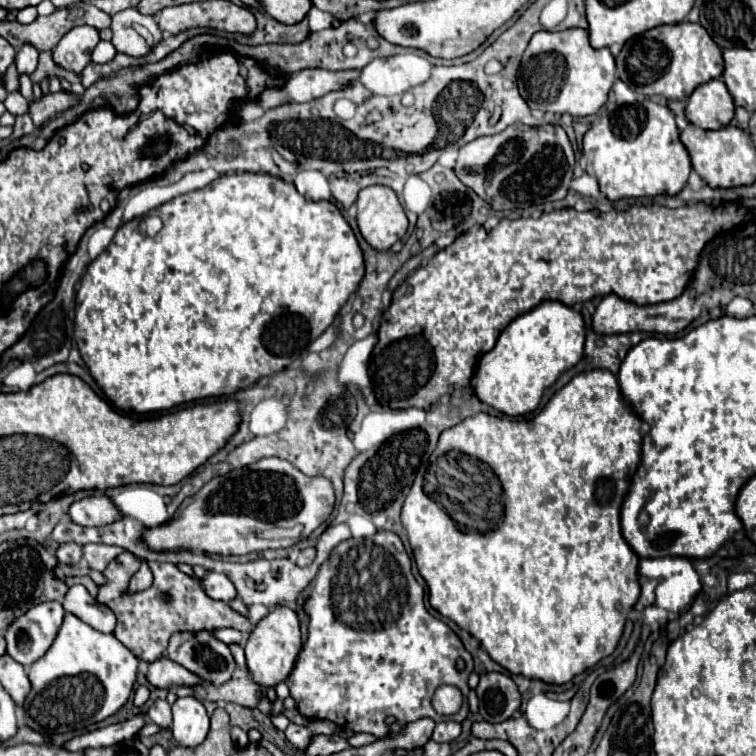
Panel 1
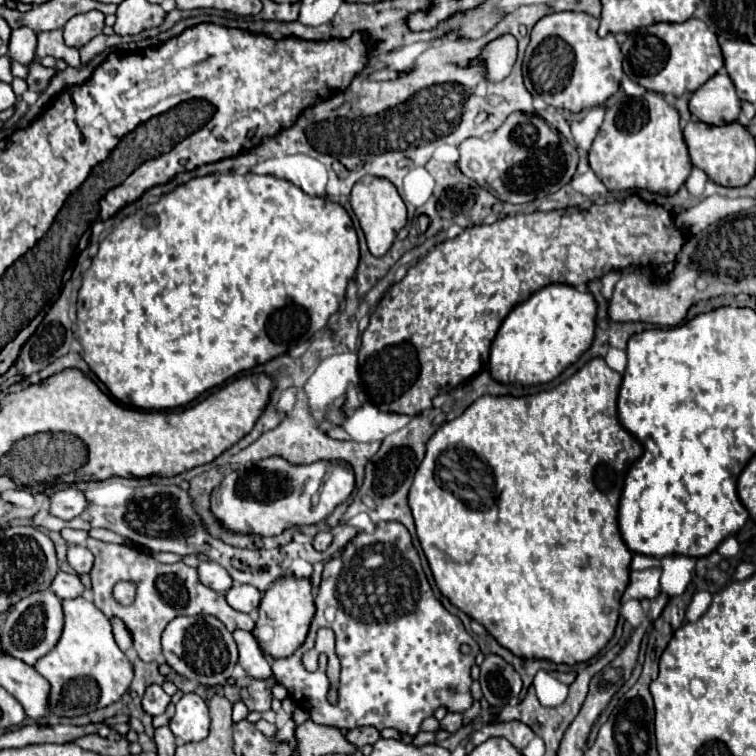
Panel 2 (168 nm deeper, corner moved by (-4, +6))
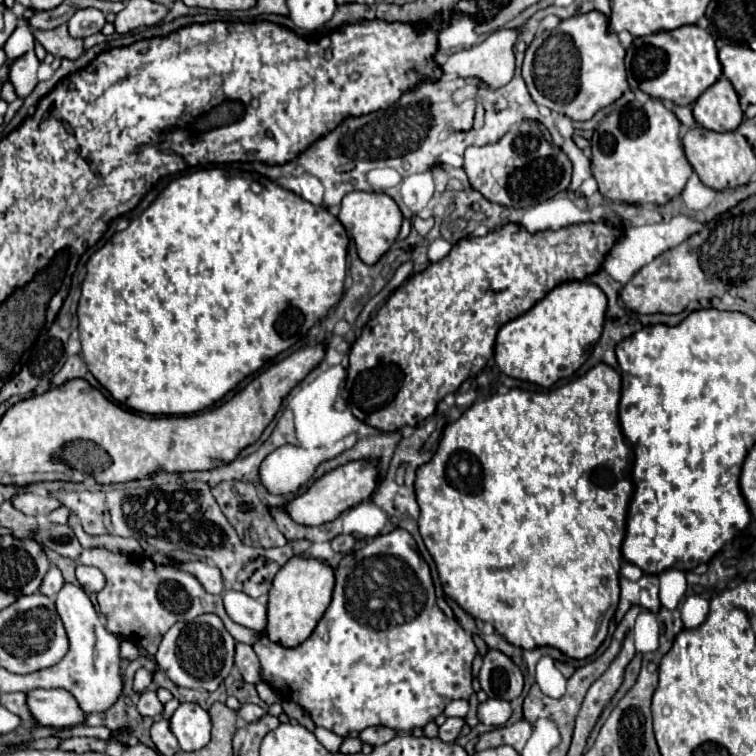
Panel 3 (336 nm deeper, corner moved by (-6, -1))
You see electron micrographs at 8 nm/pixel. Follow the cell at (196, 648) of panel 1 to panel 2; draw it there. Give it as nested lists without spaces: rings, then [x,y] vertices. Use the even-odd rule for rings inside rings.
[[[176,616],[162,632],[162,654],[174,672],[206,686],[224,684],[238,662],[232,634],[216,616]]]

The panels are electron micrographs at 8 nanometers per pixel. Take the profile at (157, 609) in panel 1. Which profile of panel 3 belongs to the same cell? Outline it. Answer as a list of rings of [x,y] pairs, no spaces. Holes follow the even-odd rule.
[[[102,547],[84,549],[78,561],[84,565],[98,567],[106,577],[104,589],[98,591],[98,605],[100,605],[100,615],[106,619],[108,631],[128,641],[134,639],[140,647],[148,651],[150,657],[156,653],[158,643],[174,623],[192,621],[204,613],[218,615],[236,641],[254,645],[260,639],[258,631],[238,625],[226,615],[222,605],[222,595],[206,593],[200,581],[182,569],[176,569],[172,565],[156,565],[152,559],[146,557],[138,557],[138,561],[134,561],[134,557],[130,555],[112,553]]]

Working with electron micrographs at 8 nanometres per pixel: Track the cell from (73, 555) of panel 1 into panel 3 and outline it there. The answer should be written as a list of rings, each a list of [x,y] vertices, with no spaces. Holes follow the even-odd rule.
[[[82,563],[76,565],[76,579],[78,579],[78,583],[82,585],[82,589],[86,593],[98,593],[106,583],[100,569],[88,567],[88,565],[82,565]]]

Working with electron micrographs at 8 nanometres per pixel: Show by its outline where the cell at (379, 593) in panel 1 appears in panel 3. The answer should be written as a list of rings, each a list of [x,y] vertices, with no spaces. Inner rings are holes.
[[[400,527],[348,553],[334,571],[336,587],[332,603],[316,625],[314,633],[296,649],[272,643],[266,635],[252,647],[260,659],[262,679],[280,693],[282,699],[298,703],[316,727],[324,727],[340,737],[372,725],[384,725],[400,733],[416,727],[424,729],[450,701],[470,699],[472,661],[478,653],[474,639],[456,619],[444,615],[436,603],[430,567],[420,557],[412,535]]]

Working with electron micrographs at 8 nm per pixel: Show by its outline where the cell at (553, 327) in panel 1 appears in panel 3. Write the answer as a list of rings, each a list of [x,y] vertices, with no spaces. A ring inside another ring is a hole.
[[[588,281],[562,283],[540,299],[530,311],[500,327],[496,337],[494,363],[508,377],[552,387],[558,379],[570,377],[590,355],[600,339],[606,313],[606,295]]]

